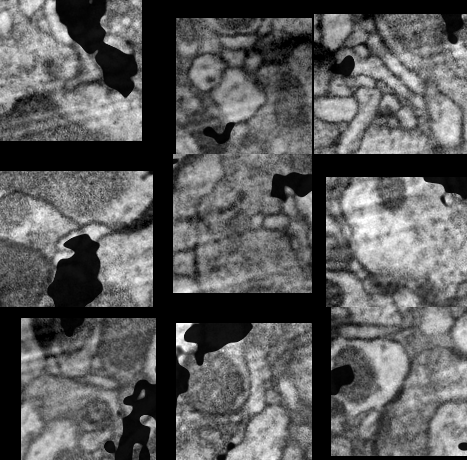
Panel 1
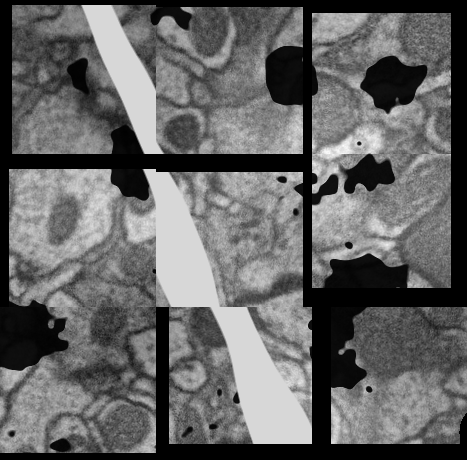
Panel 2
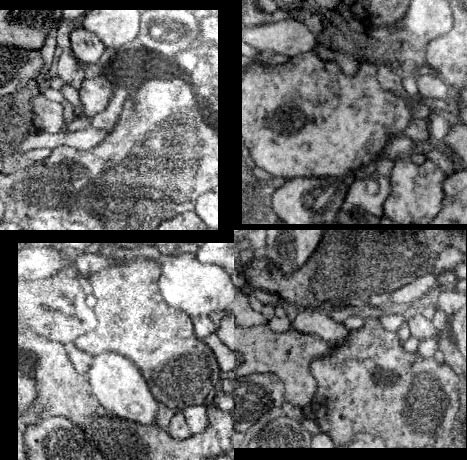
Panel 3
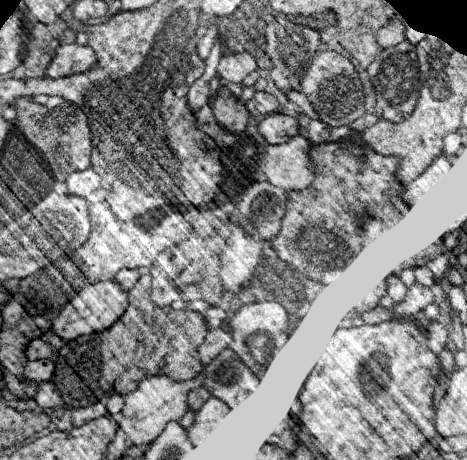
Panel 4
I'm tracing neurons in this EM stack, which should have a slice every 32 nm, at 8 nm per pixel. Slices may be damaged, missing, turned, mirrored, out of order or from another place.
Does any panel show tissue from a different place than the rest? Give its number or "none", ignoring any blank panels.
none

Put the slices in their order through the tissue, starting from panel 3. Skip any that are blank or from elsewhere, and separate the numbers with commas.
3, 4, 2, 1

